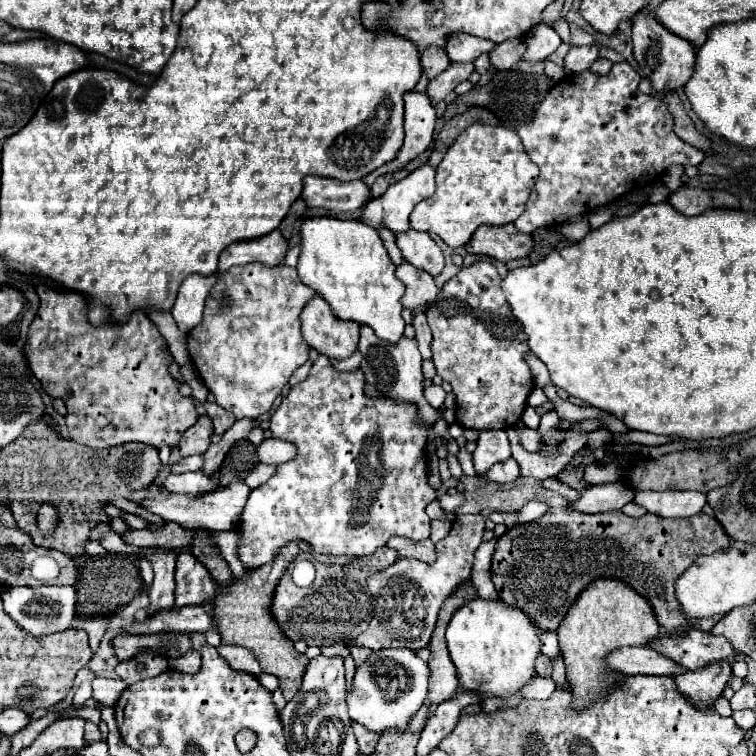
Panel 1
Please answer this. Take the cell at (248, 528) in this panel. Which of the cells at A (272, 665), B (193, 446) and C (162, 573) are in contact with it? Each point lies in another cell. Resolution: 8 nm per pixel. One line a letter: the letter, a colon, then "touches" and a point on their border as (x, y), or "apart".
A: touches (276, 556)
B: apart
C: apart

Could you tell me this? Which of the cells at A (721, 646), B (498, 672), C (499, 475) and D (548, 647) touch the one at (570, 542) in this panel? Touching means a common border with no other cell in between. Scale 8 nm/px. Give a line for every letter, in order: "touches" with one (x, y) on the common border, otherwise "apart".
A: touches (677, 635)
B: touches (520, 610)
C: apart
D: touches (547, 631)

